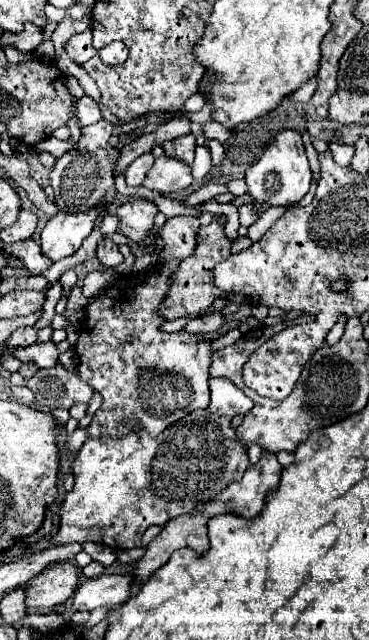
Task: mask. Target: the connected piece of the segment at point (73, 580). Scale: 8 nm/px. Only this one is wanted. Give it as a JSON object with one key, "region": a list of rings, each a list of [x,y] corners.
{"region":[[[57,562],[51,564],[51,568],[47,568],[45,572],[41,572],[39,576],[35,576],[33,580],[29,580],[25,584],[27,588],[27,606],[29,608],[53,608],[57,604],[67,602],[77,586],[79,586],[79,570],[77,566],[69,564],[69,562]]]}

